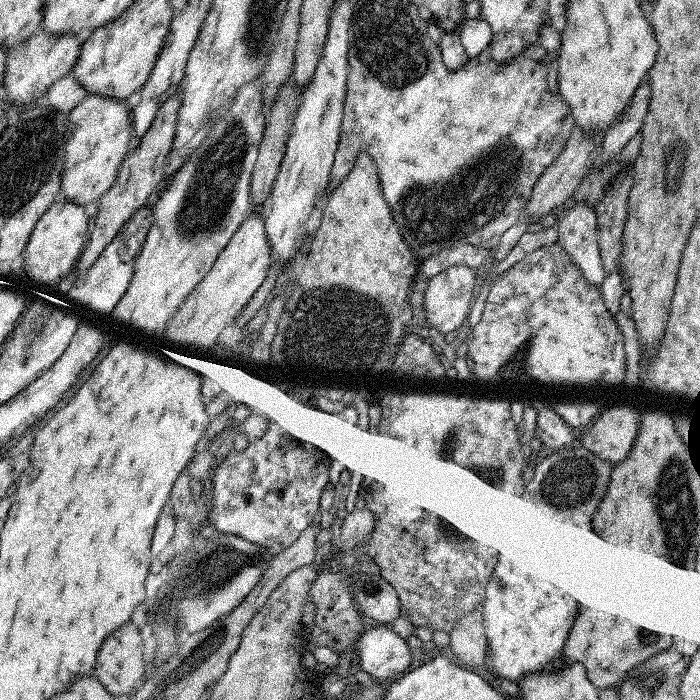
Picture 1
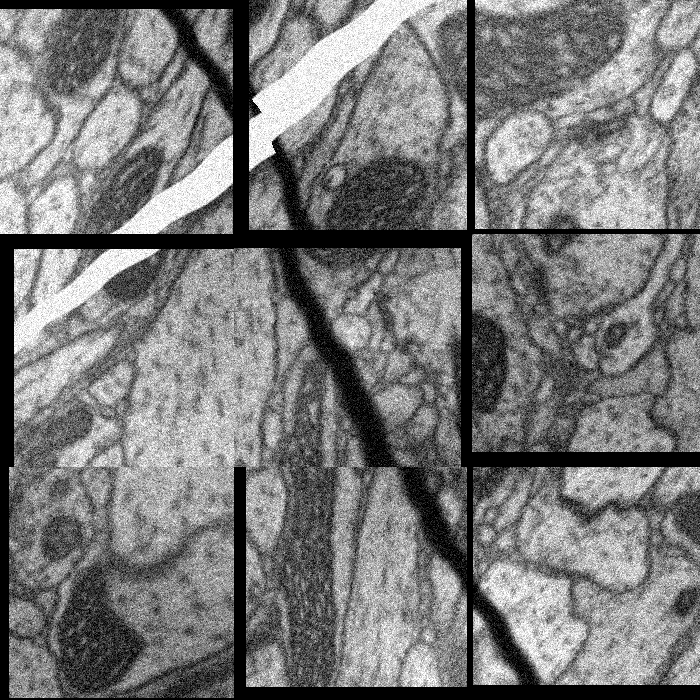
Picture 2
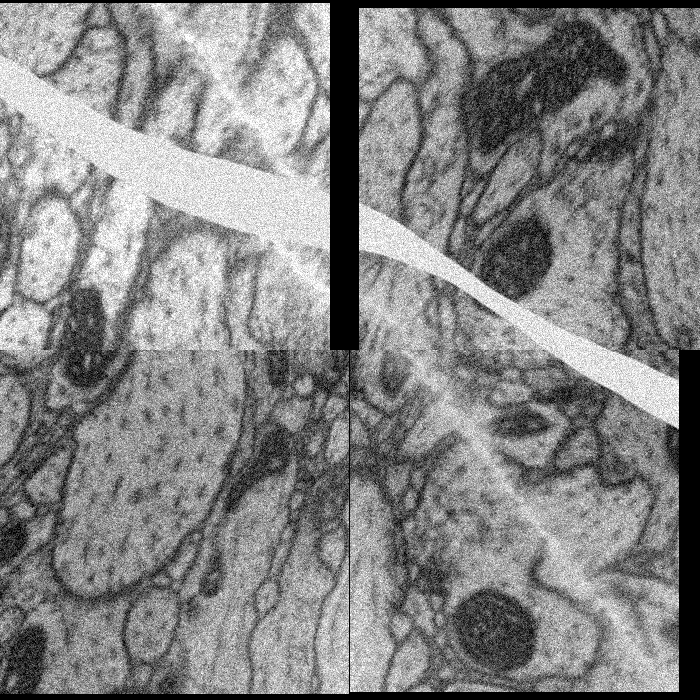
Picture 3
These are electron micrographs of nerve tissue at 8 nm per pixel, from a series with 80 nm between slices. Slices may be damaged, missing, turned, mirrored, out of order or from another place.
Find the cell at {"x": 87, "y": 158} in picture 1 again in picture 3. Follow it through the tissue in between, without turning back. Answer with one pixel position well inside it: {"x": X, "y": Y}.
{"x": 52, "y": 245}

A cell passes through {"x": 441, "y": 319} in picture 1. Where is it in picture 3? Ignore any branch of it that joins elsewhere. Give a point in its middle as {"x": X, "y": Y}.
{"x": 506, "y": 180}

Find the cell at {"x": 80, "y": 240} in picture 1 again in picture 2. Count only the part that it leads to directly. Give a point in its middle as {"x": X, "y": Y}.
{"x": 116, "y": 122}

